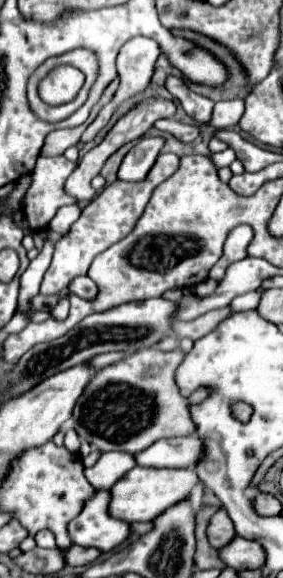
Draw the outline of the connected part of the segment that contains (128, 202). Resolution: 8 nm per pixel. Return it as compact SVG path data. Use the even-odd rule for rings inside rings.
M159 154L157 162L153 164L153 168L149 170L145 180L141 180L141 182L125 182L125 180L117 178L115 182L105 186L101 190L101 194L83 208L79 220L69 228L69 232L63 234L61 240L57 240L53 244L55 246L53 262L51 262L49 270L45 272L45 276L43 276L39 294L41 296L53 296L53 294L61 292L63 288L67 288L67 284L75 276L87 274L93 258L99 252L107 250L111 244L119 242L121 238L125 238L133 230L135 222L145 212L145 206L149 204L149 198L151 198L151 192L155 190L155 186L159 186L163 180L167 180L177 170L177 166L179 166L179 156L175 156L175 154Z

